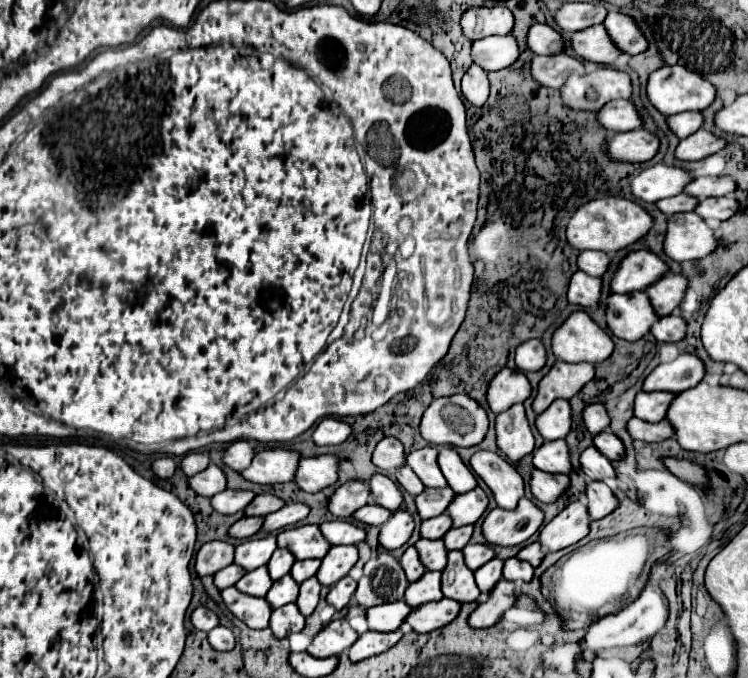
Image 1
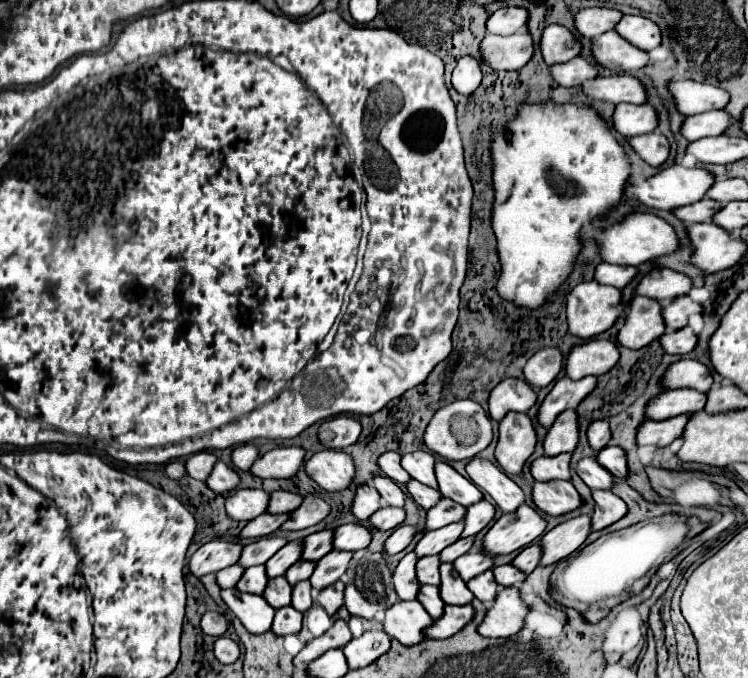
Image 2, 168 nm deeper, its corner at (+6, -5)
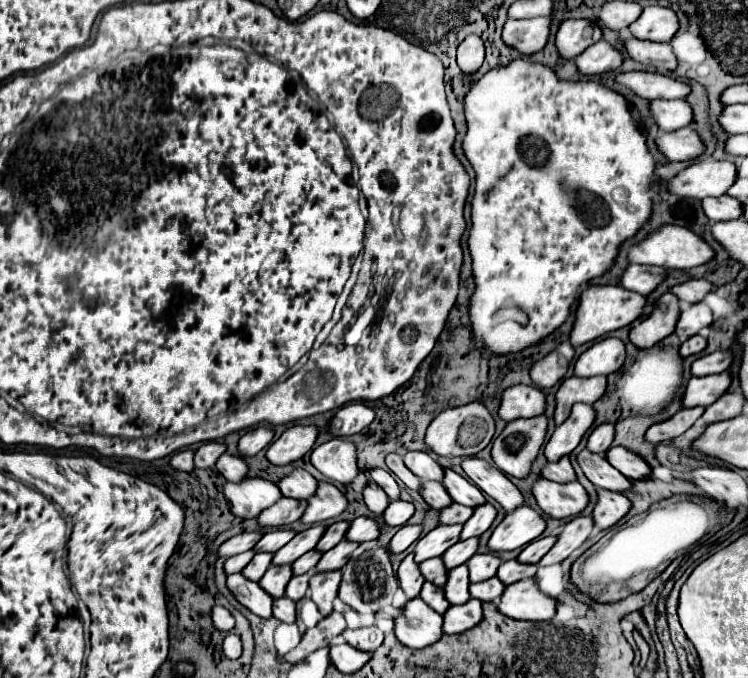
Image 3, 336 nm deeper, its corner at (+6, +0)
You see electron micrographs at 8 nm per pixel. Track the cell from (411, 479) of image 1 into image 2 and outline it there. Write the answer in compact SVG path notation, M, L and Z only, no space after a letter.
M410 480L410 482L406 484L406 488L408 488L410 496L416 500L416 504L422 506L424 510L432 508L432 506L440 500L440 492L438 492L438 490L432 490L432 488L416 482L416 480Z

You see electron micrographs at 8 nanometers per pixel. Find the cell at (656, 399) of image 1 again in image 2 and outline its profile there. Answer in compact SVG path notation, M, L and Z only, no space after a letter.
M680 388L680 390L668 390L658 396L654 396L652 402L648 402L646 408L646 420L668 420L680 414L690 414L702 410L706 404L706 394Z

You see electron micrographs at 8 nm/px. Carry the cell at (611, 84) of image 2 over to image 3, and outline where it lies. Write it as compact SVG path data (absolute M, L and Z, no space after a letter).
M632 71L622 73L616 79L620 85L630 87L638 97L644 99L686 99L692 91L688 81L680 81L670 75L648 73L648 71Z

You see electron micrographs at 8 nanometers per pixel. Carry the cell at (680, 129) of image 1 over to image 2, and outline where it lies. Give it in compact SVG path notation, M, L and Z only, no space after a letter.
M712 110L688 116L680 128L680 134L688 142L694 142L706 136L720 136L728 126L730 126L730 116L724 110Z

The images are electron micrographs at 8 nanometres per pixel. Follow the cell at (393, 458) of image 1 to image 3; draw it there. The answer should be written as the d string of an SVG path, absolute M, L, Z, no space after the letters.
M390 453L388 457L386 457L386 465L388 465L388 469L408 487L408 489L414 489L414 491L420 491L420 487L422 487L422 483L420 483L420 479L418 477L414 477L412 475L412 471L408 471L408 467L404 465L404 461L402 461L402 457L400 455L396 455L396 453Z

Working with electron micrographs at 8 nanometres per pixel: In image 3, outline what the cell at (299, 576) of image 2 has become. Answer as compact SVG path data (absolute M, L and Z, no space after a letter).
M316 549L304 553L300 559L296 559L296 561L292 563L292 571L294 571L294 575L302 575L302 573L308 573L310 569L314 569L316 563L320 561L320 557L322 557L322 553L316 551Z

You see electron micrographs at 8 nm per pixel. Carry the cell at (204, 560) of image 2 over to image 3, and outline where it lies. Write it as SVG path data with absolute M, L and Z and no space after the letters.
M254 531L254 533L240 533L232 539L228 539L226 543L220 545L218 549L218 555L220 557L232 557L232 555L238 555L238 553L244 553L248 549L254 547L254 543L258 543L262 539L262 533Z

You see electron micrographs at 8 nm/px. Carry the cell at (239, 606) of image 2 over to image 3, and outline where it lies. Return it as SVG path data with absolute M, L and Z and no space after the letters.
M232 573L228 575L228 587L236 595L236 599L248 607L254 615L258 617L272 617L272 597L254 581L244 579L242 573Z

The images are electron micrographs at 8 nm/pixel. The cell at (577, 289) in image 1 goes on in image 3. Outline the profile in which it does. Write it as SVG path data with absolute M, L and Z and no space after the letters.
M604 285L604 287L588 287L582 291L580 295L580 305L576 311L576 323L570 335L570 343L574 347L594 341L606 333L612 333L620 327L630 325L632 321L636 321L642 313L644 313L644 305L646 305L646 297L628 291L624 287L616 287L616 285Z

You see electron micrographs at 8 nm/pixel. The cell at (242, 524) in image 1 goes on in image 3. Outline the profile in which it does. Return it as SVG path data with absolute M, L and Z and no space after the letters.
M282 497L278 503L262 511L262 515L258 517L258 523L262 527L282 527L282 525L298 521L304 515L306 507L308 507L308 501L296 501L296 499Z

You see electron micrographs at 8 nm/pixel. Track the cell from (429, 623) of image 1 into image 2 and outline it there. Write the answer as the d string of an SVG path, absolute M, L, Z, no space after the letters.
M444 606L444 614L434 620L432 628L424 632L426 638L450 638L458 630L462 630L474 616L472 606Z

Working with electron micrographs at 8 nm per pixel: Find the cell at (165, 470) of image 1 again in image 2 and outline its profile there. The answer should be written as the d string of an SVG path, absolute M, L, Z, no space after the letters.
M168 462L166 468L164 468L164 474L172 480L180 480L186 474L186 468L184 468L182 462Z

